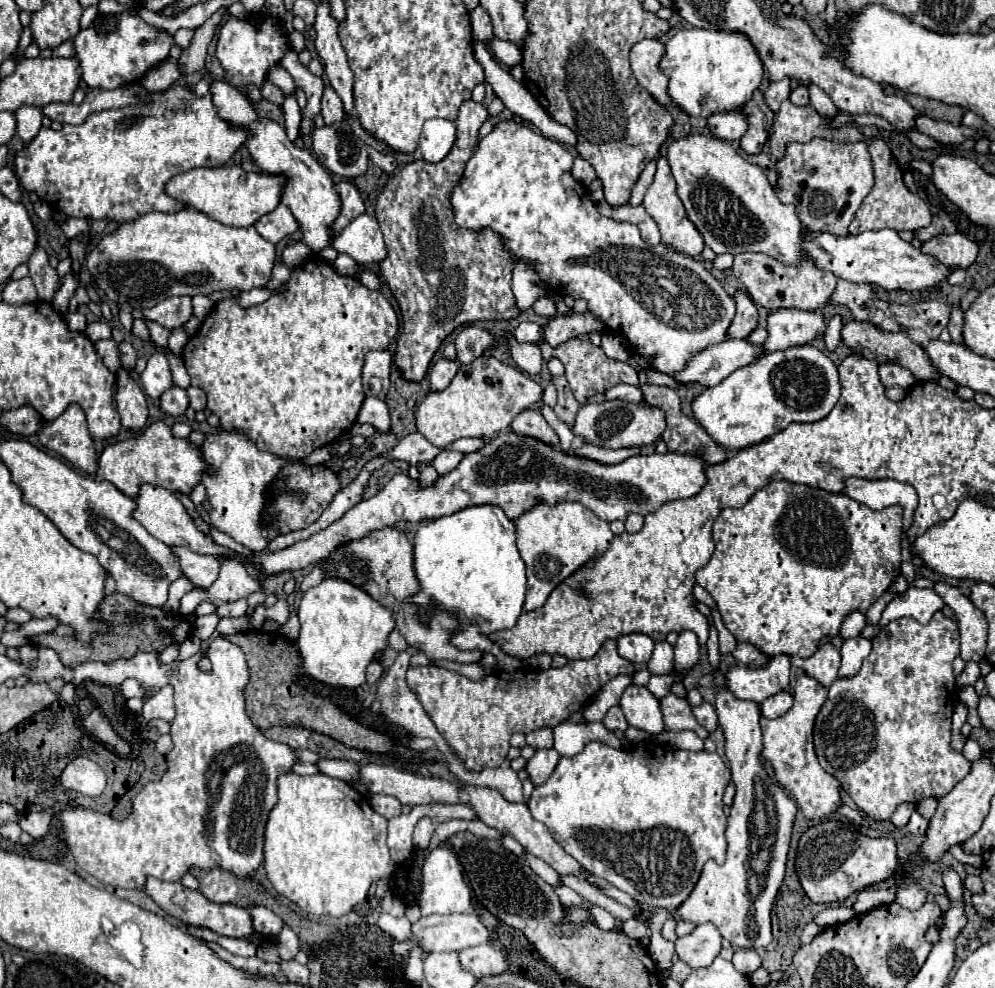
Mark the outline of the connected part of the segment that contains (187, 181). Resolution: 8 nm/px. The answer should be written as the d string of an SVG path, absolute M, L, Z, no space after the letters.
M221 166L221 168L193 168L185 174L175 176L167 184L167 194L187 202L195 210L211 216L213 220L227 226L253 226L261 216L273 212L281 202L283 188L287 178L281 174L255 174L239 166Z

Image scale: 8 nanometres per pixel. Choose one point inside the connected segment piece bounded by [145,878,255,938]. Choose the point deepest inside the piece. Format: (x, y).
(190, 906)

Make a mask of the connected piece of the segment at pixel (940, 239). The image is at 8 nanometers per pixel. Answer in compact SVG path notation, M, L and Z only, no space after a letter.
M955 232L949 236L941 234L931 238L921 246L921 250L925 254L935 256L941 264L949 268L969 268L977 258L979 246L973 240L969 240L965 234Z

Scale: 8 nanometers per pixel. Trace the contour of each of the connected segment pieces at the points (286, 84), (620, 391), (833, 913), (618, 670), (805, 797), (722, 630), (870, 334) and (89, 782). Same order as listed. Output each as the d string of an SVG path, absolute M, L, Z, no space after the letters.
M275 64L275 66L269 68L267 80L271 80L275 86L279 86L279 88L285 92L285 96L291 94L291 92L295 92L295 82L293 82L293 78L291 78L289 72L285 72L285 68L281 68L279 64Z
M617 384L605 392L605 400L627 400L627 402L641 402L643 394L637 386L631 384Z
M837 906L837 908L825 908L815 916L815 922L821 926L833 926L833 924L843 924L845 920L851 920L855 916L853 908L847 906Z
M605 640L599 652L589 660L569 660L561 668L549 670L517 670L513 674L493 674L483 682L473 682L461 674L455 674L437 666L413 666L407 670L407 684L417 694L425 712L435 722L441 736L449 742L449 746L459 754L469 770L481 770L487 766L501 766L509 752L509 738L513 732L531 732L537 728L555 728L557 724L571 718L571 714L581 712L589 700L615 676L633 674L633 664L619 656L617 640Z
M801 674L795 684L795 702L789 708L789 712L775 720L761 718L761 730L763 730L761 756L771 762L777 782L793 794L803 814L811 820L821 820L827 814L833 814L841 802L839 782L819 766L813 750L813 722L825 698L827 698L827 688L815 678Z
M713 610L713 612L711 612L711 616L713 616L715 628L717 628L717 632L719 632L719 650L721 650L721 654L729 654L729 652L733 652L733 650L735 650L735 646L737 646L737 640L735 640L735 638L731 636L731 632L723 626L721 616L719 616L719 612L717 612L717 610Z
M845 322L843 328L841 328L841 340L847 348L851 348L855 354L859 356L865 356L869 360L875 360L877 364L899 364L899 366L905 366L913 372L913 376L921 382L927 382L927 380L933 380L939 376L939 372L931 366L927 354L923 352L923 348L915 342L911 342L907 338L907 334L903 332L897 332L897 334L889 334L889 332L881 332L879 328L875 328L873 324L869 322Z
M75 758L61 774L61 784L87 796L99 796L105 788L105 774L89 758Z

